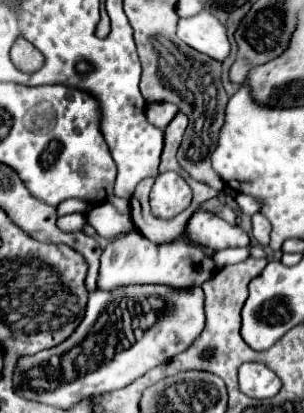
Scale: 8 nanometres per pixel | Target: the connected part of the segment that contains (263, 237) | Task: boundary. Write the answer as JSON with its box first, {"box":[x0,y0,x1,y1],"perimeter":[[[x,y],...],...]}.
{"box":[253,213,271,247],"perimeter":[[[261,213],[253,215],[253,237],[255,237],[263,247],[269,245],[269,233],[271,233],[271,223],[267,221],[267,217],[261,215]]]}

